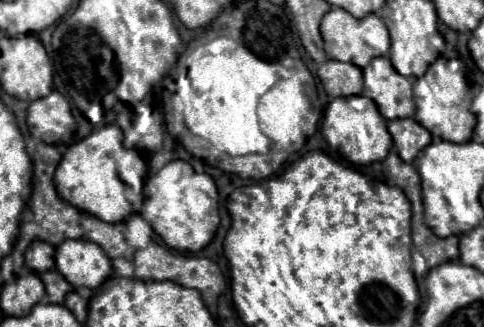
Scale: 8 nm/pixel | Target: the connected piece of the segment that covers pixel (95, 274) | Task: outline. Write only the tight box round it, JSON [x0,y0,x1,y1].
[55,240,113,288]

